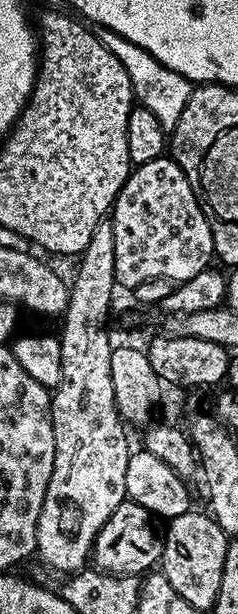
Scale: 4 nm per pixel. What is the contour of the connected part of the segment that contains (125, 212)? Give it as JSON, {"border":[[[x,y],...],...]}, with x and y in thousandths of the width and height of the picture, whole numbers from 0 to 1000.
{"border":[[[710,252],[660,254],[639,264],[576,269],[521,296],[504,316],[479,324],[471,357],[471,388],[487,388],[479,409],[479,454],[529,472],[555,472],[639,453],[718,459],[761,459],[824,453],[857,438],[887,435],[903,422],[891,375],[849,332],[824,322],[773,277]]]}

